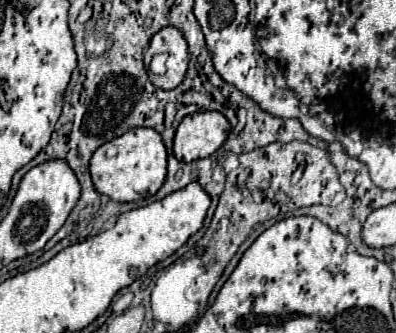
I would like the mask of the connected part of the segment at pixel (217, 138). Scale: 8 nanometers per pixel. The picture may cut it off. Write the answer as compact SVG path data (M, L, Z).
M218 111L186 115L174 135L174 157L182 163L208 157L226 141L230 123Z

